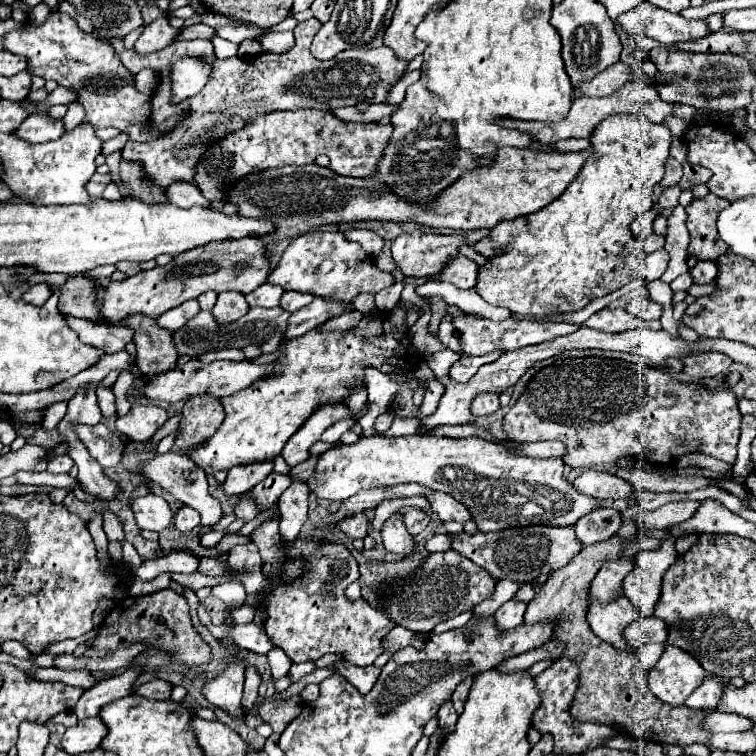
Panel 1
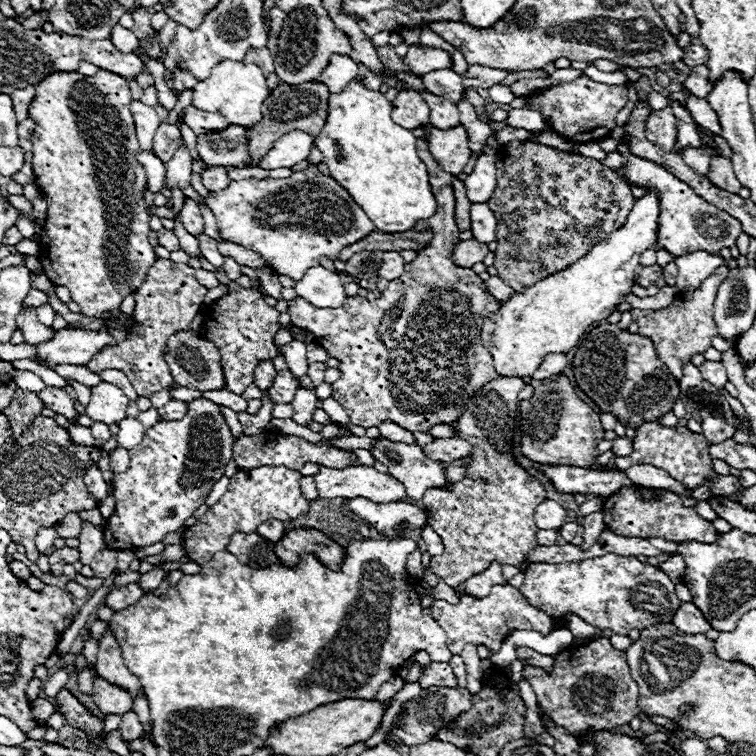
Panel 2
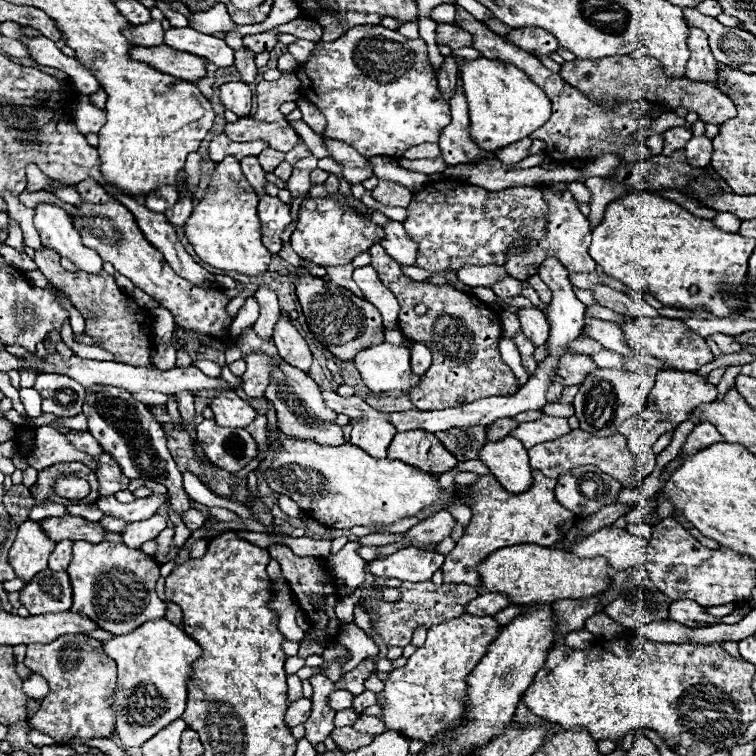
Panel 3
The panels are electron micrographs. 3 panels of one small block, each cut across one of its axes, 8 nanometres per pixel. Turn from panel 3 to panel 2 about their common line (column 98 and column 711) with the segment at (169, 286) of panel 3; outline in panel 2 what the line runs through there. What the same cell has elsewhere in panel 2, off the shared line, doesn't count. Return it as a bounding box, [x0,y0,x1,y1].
[616,144,742,258]

